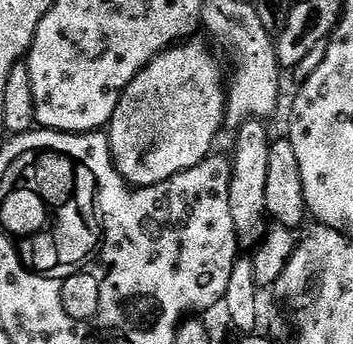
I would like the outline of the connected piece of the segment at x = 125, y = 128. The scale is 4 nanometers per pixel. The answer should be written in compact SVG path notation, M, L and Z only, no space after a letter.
M184 40L157 55L129 84L113 112L109 123L111 158L120 176L132 188L161 184L201 164L212 153L211 145L219 130L224 129L228 94L225 74L223 78L223 70L210 48L195 41Z

